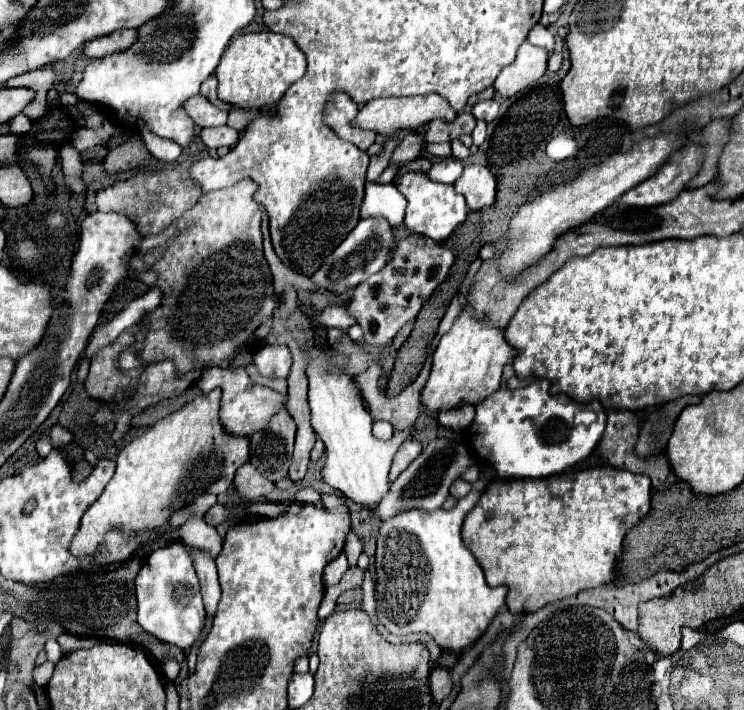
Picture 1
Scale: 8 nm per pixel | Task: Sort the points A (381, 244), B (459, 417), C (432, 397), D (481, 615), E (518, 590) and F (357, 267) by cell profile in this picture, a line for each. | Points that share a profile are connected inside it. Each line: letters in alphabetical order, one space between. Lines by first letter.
A F
B
C
D
E

